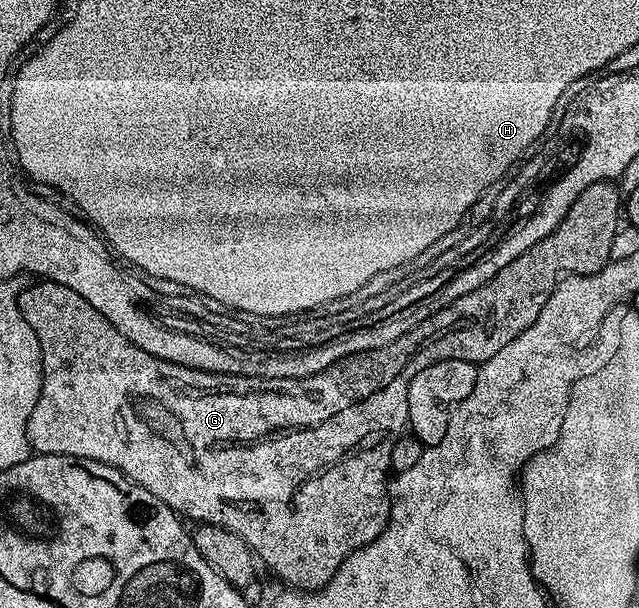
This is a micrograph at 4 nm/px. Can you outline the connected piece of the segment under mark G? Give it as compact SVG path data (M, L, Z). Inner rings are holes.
M612 181L590 183L590 187L586 187L586 191L582 191L578 195L578 199L574 199L574 203L570 207L570 211L566 211L562 223L558 223L558 227L554 227L554 231L550 235L546 235L546 239L534 243L534 247L530 247L522 255L518 255L518 259L506 263L506 267L502 267L502 271L498 271L498 275L494 275L489 281L482 283L482 287L454 299L454 303L450 303L442 311L430 315L425 321L415 325L406 335L394 339L389 345L384 345L381 349L368 349L365 353L351 353L349 357L341 357L336 364L321 368L319 373L312 373L309 377L278 377L275 375L256 377L257 375L247 373L211 373L210 371L160 359L152 355L150 351L144 351L142 347L132 343L118 327L112 325L110 319L99 313L86 299L82 299L82 295L78 295L78 291L70 291L70 287L62 287L62 283L41 280L36 283L40 285L34 286L33 289L32 286L25 288L18 298L20 310L26 319L26 323L30 323L34 335L38 335L38 343L44 359L44 383L38 403L28 420L28 441L31 442L36 453L74 455L82 459L101 461L114 466L115 469L120 469L131 481L136 481L142 487L146 487L146 491L150 491L150 495L158 495L158 499L162 499L162 503L169 505L181 518L187 519L189 522L192 520L192 523L220 525L224 529L229 529L231 533L238 534L252 548L253 554L263 564L265 561L282 580L288 581L284 583L289 586L300 591L323 589L326 583L330 583L330 579L336 574L338 567L342 567L342 563L351 553L366 547L374 539L378 539L378 535L382 535L382 531L388 525L388 516L390 515L388 487L390 470L392 469L391 448L394 447L394 443L397 443L400 437L405 435L409 428L407 389L410 387L411 380L423 368L430 367L431 364L438 363L439 360L460 359L475 363L485 361L490 359L490 355L502 351L502 347L506 347L506 343L518 339L518 335L522 335L522 331L526 331L526 327L530 327L534 323L534 319L538 319L542 307L546 307L546 299L550 299L550 295L561 277L590 275L602 271L608 266L609 261L611 261L610 247L614 243L615 233L622 228L620 217L622 221L621 190ZM446 325L448 325L446 335L432 341L426 349L422 349L418 355L414 355L414 359L410 359L410 353L416 349L416 345L422 339L426 339L428 335L432 335L434 331L438 331Z

